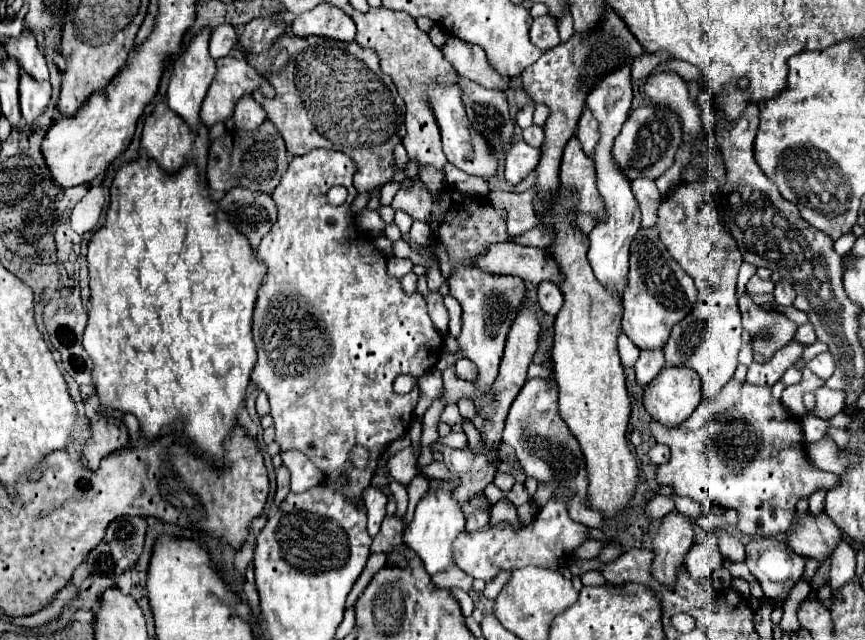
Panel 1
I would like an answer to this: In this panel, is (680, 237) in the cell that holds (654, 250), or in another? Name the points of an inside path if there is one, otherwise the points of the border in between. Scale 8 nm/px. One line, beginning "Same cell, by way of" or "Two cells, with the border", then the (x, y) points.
Two cells, with the border (654, 227), (658, 231), (660, 242), (664, 244), (670, 256), (676, 260), (682, 267), (682, 270), (693, 278), (698, 290)

